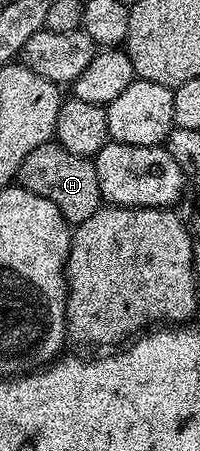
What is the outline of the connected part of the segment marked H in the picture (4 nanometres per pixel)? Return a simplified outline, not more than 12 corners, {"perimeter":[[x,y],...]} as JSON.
{"perimeter":[[56,142],[27,154],[16,183],[73,226],[103,206],[96,163]]}

